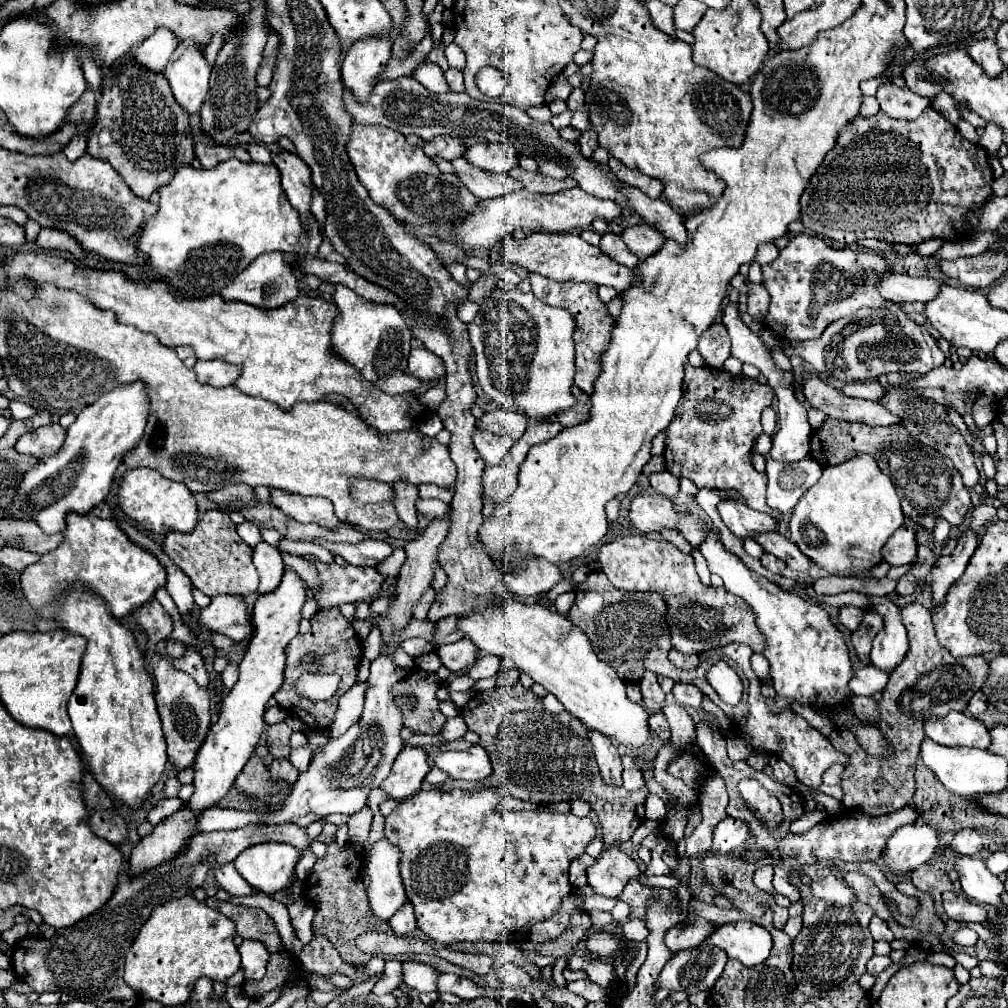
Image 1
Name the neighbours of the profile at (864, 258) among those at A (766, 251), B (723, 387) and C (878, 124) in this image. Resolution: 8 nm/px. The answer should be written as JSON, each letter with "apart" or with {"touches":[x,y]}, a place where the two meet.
{"A":{"touches":[772,260]},"B":"apart","C":{"touches":[820,236]}}

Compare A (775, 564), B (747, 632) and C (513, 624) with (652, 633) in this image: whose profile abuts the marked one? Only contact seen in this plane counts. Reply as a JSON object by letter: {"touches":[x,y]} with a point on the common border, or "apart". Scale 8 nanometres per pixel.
{"A":"apart","B":{"touches":[643,591]},"C":{"touches":[595,651]}}

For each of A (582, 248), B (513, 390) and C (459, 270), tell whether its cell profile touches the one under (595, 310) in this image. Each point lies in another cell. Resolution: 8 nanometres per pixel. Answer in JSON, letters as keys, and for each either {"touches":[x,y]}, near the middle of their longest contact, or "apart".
{"A":{"touches":[562,281]},"B":{"touches":[573,329]},"C":"apart"}

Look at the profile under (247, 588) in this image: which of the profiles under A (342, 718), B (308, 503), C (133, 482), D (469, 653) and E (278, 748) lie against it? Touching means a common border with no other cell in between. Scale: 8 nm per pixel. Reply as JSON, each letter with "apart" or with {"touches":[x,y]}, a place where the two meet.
{"A":"apart","B":"apart","C":{"touches":[184,532]},"D":"apart","E":"apart"}

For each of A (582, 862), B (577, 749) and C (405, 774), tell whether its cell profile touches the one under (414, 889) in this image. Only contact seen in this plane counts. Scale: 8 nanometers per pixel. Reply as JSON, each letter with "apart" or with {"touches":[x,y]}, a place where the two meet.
{"A":{"touches":[569,867]},"B":{"touches":[489,787]},"C":{"touches":[410,796]}}

